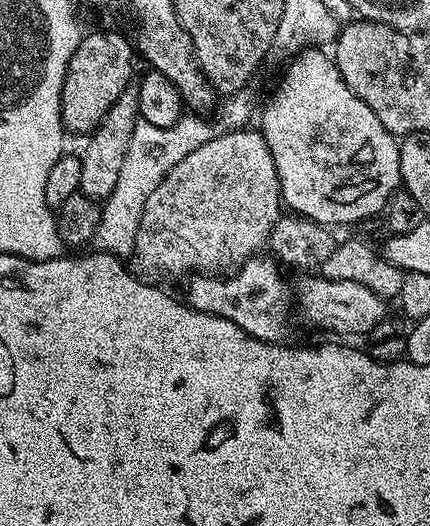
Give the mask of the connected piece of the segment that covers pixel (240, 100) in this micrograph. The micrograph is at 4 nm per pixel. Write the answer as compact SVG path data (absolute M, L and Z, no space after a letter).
M246 85L241 91L236 91L234 95L228 96L223 102L218 104L213 115L204 117L195 113L186 113L173 126L157 126L153 125L146 119L138 118L135 125L135 130L131 135L131 142L127 147L127 155L123 159L122 172L119 173L118 184L104 200L101 207L101 219L97 222L97 227L94 231L95 243L98 248L107 248L108 254L122 256L123 249L121 246L126 246L127 241L133 240L135 233L138 232L139 221L142 217L143 205L146 204L146 199L158 188L162 177L171 171L175 165L179 165L184 157L193 153L199 146L207 144L208 141L214 140L215 137L229 135L233 131L239 131L250 126L249 118L254 118L257 109L255 105L255 97L253 95L252 86Z

